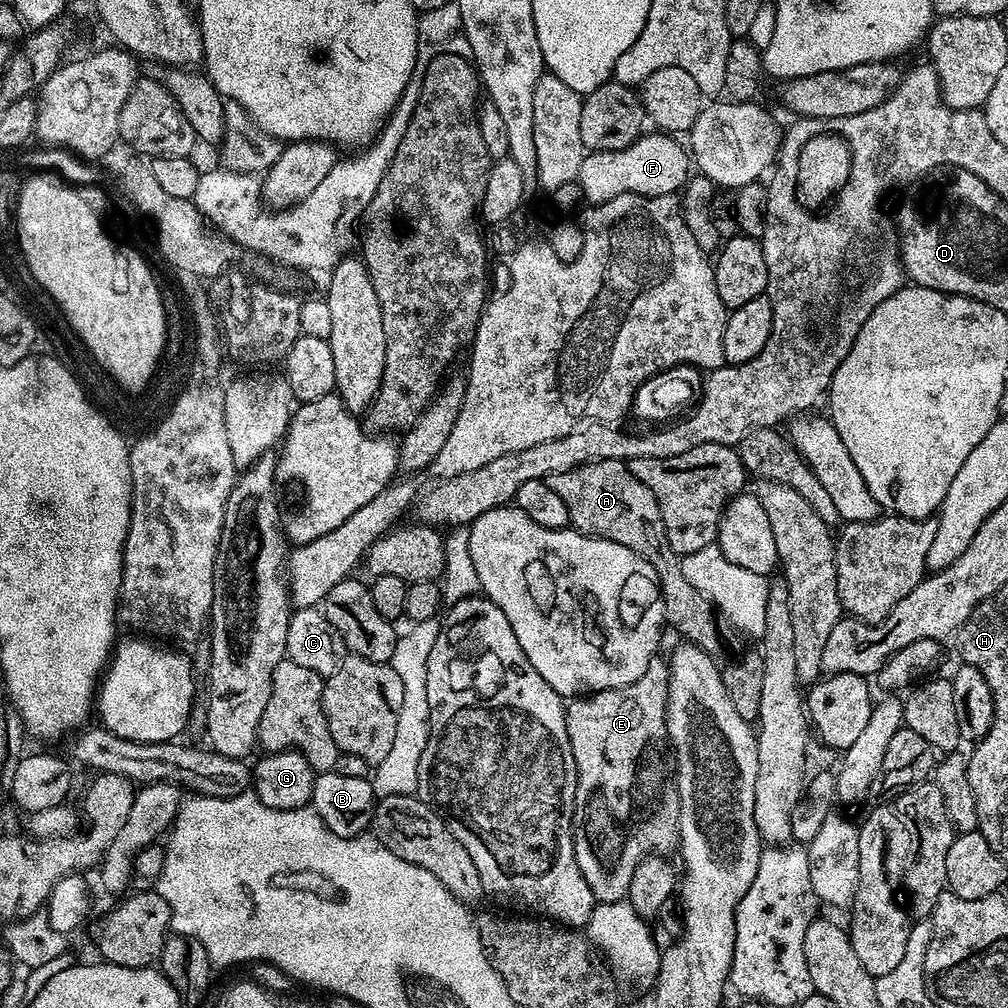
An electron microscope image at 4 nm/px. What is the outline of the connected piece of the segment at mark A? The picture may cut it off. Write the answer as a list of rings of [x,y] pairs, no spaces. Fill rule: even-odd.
[[[603,460],[602,462],[590,462],[578,466],[574,470],[566,470],[562,474],[554,474],[547,479],[550,490],[562,498],[562,503],[566,506],[568,523],[577,532],[584,533],[585,536],[598,536],[601,540],[613,540],[638,554],[650,566],[654,566],[654,574],[660,582],[660,597],[664,603],[664,619],[669,629],[680,635],[687,643],[698,646],[707,656],[720,658],[724,652],[724,644],[720,641],[720,628],[717,613],[714,611],[713,603],[698,590],[693,583],[688,582],[682,572],[681,557],[670,550],[666,542],[666,530],[662,522],[662,514],[658,510],[658,502],[650,490],[629,470],[627,463],[623,460]]]

